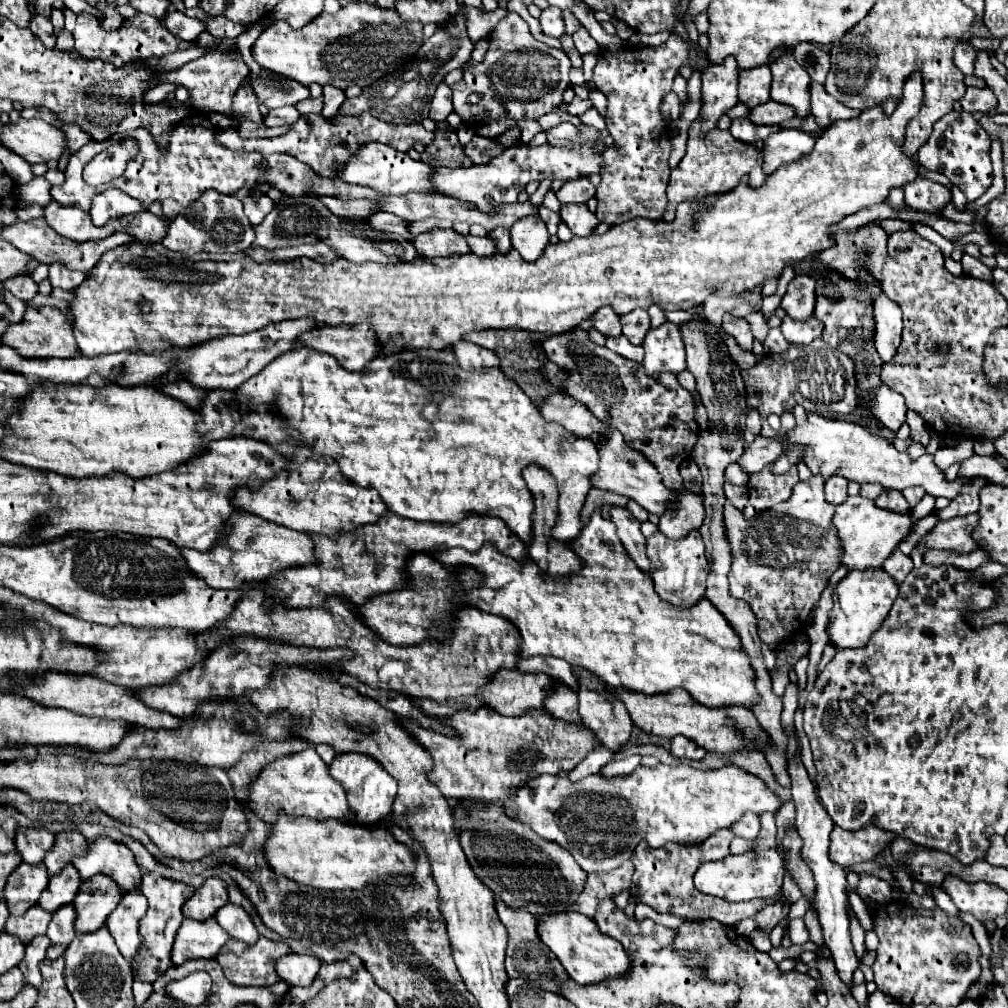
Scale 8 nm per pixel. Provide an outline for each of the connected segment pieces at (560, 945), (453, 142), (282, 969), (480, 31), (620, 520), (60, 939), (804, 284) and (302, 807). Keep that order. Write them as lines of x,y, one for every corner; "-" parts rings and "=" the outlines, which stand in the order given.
576,911
568,913
554,913
544,915
538,919
538,937
542,943
558,957
570,979
574,979
580,985
600,983
608,977
624,975
630,969
630,959
626,959
626,953
622,951
622,945
616,939
610,939
600,933
598,925
=
436,129
434,139
430,145
426,145
424,153
420,155
424,163
430,163
432,167
470,167
470,159
464,155
462,145
454,133
454,129
=
290,953
276,963
276,973
290,985
308,987
320,969
320,959
314,955
=
466,7
466,19
468,19
468,35
472,41
480,41
482,37
486,37
496,23
506,15
504,9
496,9
492,13
482,13
474,7
=
612,507
610,517
618,529
618,537
624,545
626,553
630,555
630,559
634,563
638,563
638,567
644,573
650,573
650,561
646,555
646,537
640,531
640,521
636,521
632,517
632,513
622,507
=
72,903
58,909
52,915
52,921
50,921
48,933
46,933
52,941
50,947
48,947
48,953
46,953
48,959
58,959
66,951
68,943
74,939
74,935
76,935
74,919
76,919
76,909
74,909
=
796,275
790,285
786,295
782,297
780,307
792,317
806,321
814,315
814,279
808,275
=
314,747
280,757
274,763
266,765
262,769
262,775
254,779
254,787
250,787
250,797
250,807
254,807
254,811
258,811
258,817
262,817
268,825
274,825
274,817
278,811
294,817
310,817
314,821
340,819
346,823
354,823
354,811
348,805
344,787
330,777
328,765
320,759

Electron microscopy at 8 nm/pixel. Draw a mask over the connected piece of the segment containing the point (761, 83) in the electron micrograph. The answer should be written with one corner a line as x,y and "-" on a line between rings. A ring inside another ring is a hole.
766,65
762,67
752,67
752,69
742,69
738,75
738,99
746,107
756,107
762,105
770,99
770,69

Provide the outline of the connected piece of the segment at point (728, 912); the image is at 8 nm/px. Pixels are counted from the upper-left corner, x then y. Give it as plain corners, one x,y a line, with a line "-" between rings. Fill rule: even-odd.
722,829
722,831
716,831
714,835
710,835
704,841
704,845
678,847
678,845
670,843
670,847
652,849
646,843
640,843
634,849
634,855
632,855
632,863
636,867
634,877
632,877
632,885
630,885
632,895
636,895
640,903
650,905
658,913
674,913
674,915
682,915
682,917
688,917
688,919
716,919
716,921
720,921
724,925
734,925
740,919
752,917
758,907
764,907
764,903
774,903
776,899
728,903
728,901
722,901
718,897
700,893
694,887
694,881
692,881
696,869
702,863
724,859
726,855
730,855
728,845
730,845
732,837
734,835
730,835
730,829

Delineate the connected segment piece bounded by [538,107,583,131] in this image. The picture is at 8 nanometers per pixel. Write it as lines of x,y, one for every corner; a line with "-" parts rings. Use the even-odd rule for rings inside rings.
559,107
554,109
552,112
539,117
538,121
543,131
555,127
561,122
570,122
576,127
579,127
583,124
578,117
568,114
568,112
561,110

